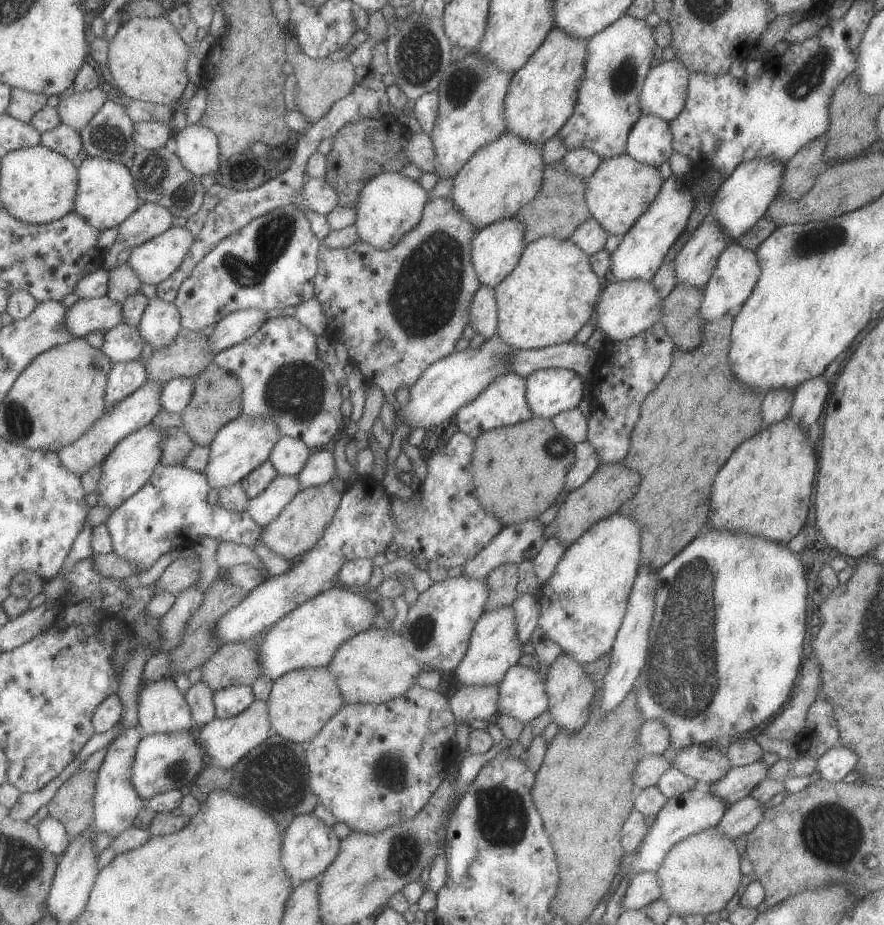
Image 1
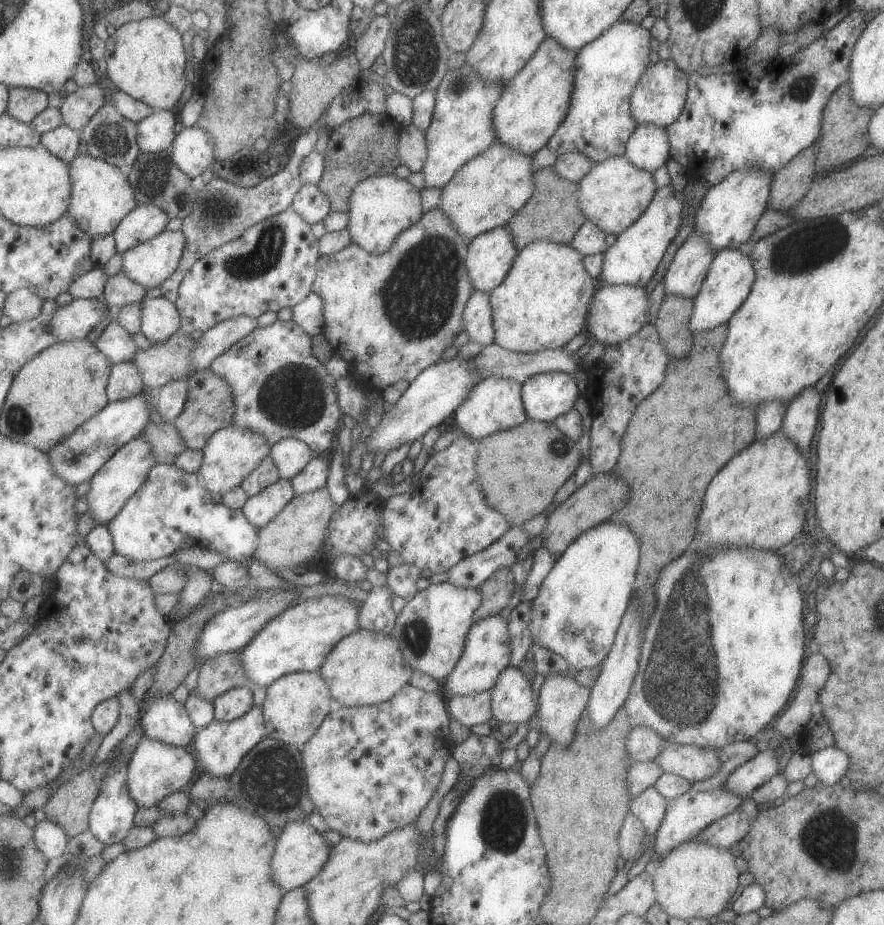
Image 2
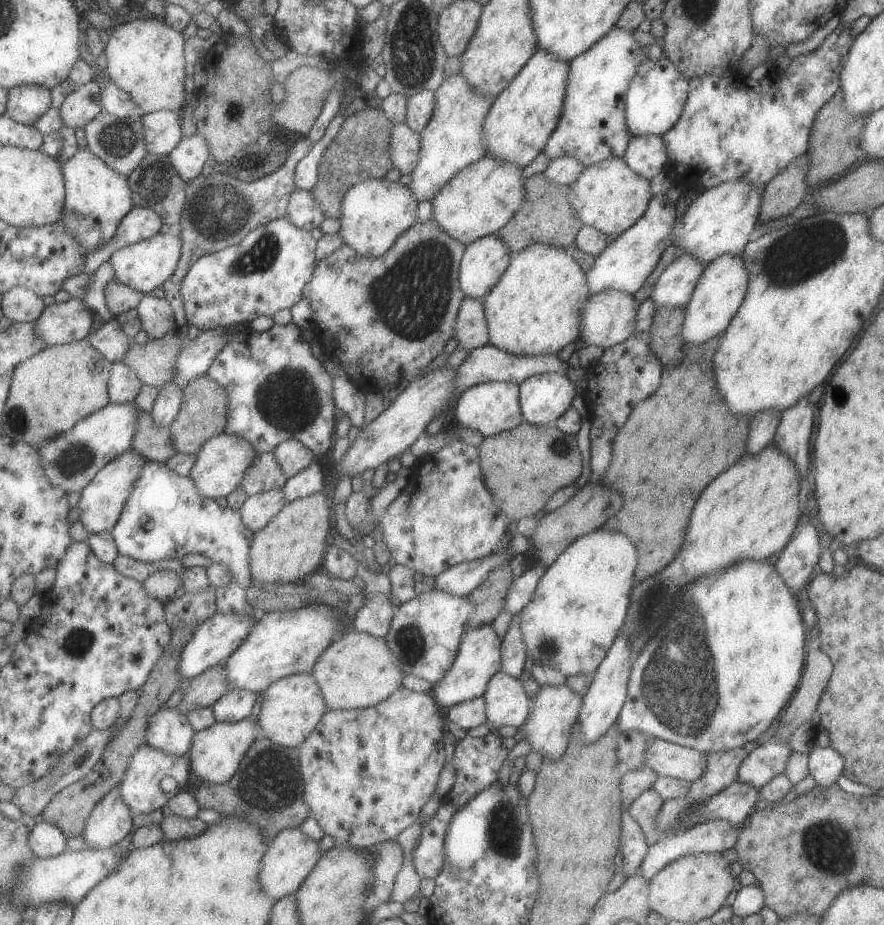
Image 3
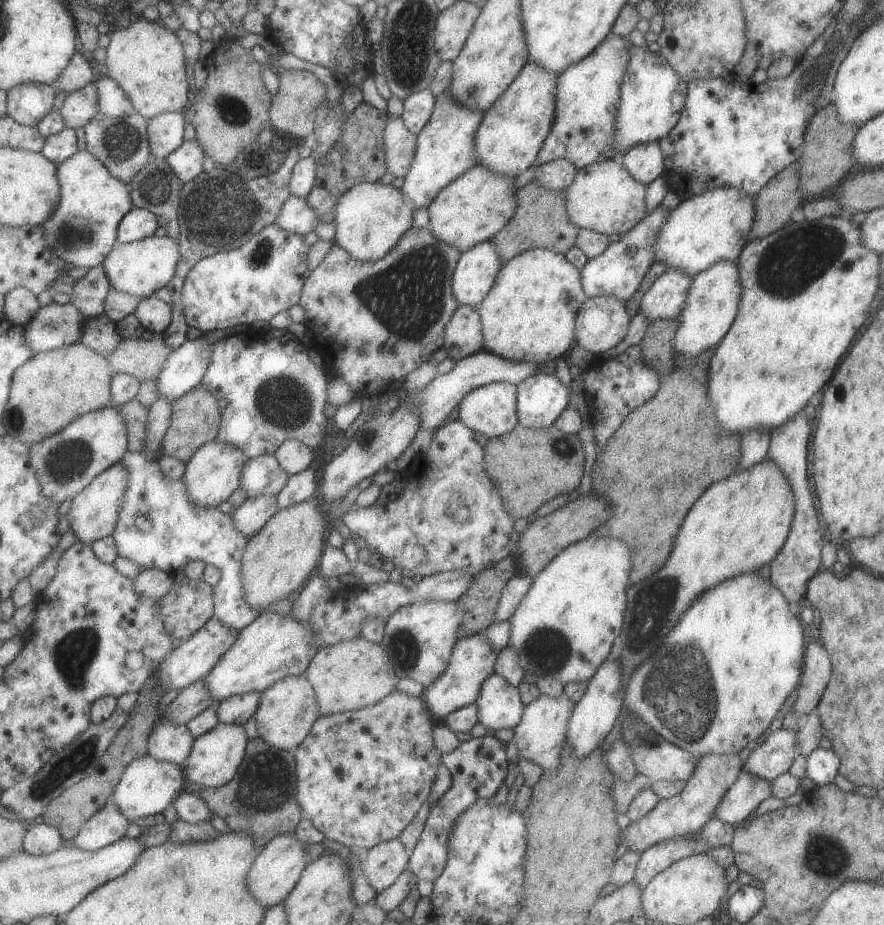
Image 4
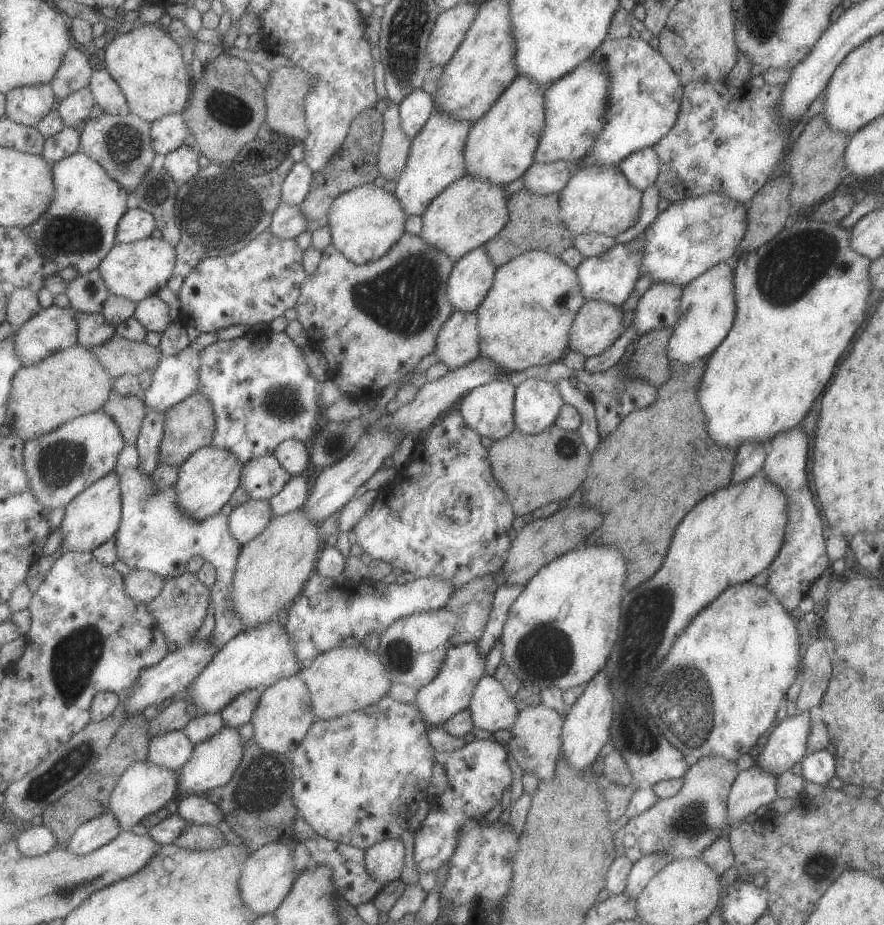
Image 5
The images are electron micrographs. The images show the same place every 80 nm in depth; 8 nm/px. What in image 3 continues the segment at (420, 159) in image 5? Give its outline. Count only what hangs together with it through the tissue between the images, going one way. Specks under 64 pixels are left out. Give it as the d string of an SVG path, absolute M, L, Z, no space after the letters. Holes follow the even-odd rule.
M461 73L447 77L435 91L434 117L422 132L421 160L408 185L419 200L432 200L458 170L478 161L486 152L483 126L494 97L476 93Z

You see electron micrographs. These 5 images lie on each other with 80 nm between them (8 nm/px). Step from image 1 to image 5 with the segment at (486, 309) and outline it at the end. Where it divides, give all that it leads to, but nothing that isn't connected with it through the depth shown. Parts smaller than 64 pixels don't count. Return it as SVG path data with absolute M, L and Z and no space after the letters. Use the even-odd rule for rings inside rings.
M453 311L438 334L434 353L449 371L474 361L480 354L478 315Z

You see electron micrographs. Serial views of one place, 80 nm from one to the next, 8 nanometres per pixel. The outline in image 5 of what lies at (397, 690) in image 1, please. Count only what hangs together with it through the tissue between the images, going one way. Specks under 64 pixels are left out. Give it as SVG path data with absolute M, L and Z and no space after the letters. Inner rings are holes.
M363 645L339 647L321 653L309 666L299 672L310 686L317 720L334 719L378 703L394 685L378 651Z

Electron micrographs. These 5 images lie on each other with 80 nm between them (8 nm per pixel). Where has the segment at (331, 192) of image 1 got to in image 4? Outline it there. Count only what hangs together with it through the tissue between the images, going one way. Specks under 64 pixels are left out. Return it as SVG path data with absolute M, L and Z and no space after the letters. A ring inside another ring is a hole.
M292 194L276 223L282 229L305 236L316 231L322 220L307 198Z

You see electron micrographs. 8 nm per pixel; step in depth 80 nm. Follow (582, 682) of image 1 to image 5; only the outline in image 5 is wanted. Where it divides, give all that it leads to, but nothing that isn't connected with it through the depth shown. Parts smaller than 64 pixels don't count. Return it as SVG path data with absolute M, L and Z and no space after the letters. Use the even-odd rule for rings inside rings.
M537 703L518 710L514 725L509 729L512 738L507 746L521 769L534 771L538 780L550 779L557 771L556 764L560 752L560 732L564 716L556 710L548 709L543 703Z

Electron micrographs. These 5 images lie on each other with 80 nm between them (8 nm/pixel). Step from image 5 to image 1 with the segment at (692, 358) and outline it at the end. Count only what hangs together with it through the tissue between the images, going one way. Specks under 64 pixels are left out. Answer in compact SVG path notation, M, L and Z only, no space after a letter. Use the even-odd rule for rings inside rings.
M729 242L717 259L715 268L704 284L704 293L698 308L704 321L714 321L722 314L736 311L751 294L760 275L760 266L754 250L743 248L738 242Z

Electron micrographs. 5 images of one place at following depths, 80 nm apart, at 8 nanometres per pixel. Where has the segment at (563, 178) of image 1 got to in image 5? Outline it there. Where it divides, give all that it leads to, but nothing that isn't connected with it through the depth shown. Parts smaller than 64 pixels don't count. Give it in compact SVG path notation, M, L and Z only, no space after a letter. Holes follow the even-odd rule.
M525 187L508 196L507 222L484 246L496 268L526 250L546 250L549 254L559 256L566 248L572 246L574 234L560 219L558 198L558 193L536 195Z

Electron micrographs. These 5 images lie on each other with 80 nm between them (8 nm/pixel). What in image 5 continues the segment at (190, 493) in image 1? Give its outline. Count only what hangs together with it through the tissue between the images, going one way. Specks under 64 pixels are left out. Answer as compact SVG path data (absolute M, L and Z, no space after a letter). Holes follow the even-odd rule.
M127 443L114 470L122 480L122 521L119 532L116 534L118 546L118 558L123 559L132 569L147 569L162 574L165 578L180 577L186 573L189 560L195 557L203 557L217 567L219 583L212 589L212 602L214 603L215 628L213 637L216 643L223 648L232 638L246 629L244 620L239 613L235 613L233 586L238 562L244 547L238 538L231 532L230 517L222 513L214 514L209 518L196 519L179 504L178 490L175 487L160 489L158 484L141 468L141 457L137 445Z

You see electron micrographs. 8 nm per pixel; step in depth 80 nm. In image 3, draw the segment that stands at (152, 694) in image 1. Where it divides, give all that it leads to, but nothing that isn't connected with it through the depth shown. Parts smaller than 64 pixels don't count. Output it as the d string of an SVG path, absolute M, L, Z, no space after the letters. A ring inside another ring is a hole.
M178 706L161 707L150 716L147 738L151 746L159 747L169 754L188 756L195 733L190 718Z

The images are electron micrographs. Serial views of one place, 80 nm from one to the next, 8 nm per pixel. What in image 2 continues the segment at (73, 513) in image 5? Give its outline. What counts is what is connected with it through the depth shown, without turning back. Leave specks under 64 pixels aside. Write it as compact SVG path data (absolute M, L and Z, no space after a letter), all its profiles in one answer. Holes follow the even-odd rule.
M143 434L122 446L113 457L102 466L91 479L91 487L87 492L89 513L99 525L107 525L117 518L134 494L147 482L150 470L157 464L151 441Z

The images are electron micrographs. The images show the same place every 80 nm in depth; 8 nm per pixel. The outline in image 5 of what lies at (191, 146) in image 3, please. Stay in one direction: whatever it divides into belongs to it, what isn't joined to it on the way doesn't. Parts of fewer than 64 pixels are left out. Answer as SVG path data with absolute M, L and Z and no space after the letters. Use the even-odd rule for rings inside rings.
M184 144L181 148L168 154L163 160L165 168L173 175L179 185L195 178L202 169L199 164L200 151L196 146Z

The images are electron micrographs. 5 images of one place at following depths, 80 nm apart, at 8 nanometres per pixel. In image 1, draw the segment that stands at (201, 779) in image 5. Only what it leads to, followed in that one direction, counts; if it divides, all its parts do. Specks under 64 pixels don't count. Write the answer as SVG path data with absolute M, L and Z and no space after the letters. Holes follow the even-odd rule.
M255 699L255 702L241 714L233 718L216 717L210 723L198 728L198 739L204 744L207 763L225 768L233 768L251 750L262 745L273 733L268 701Z

